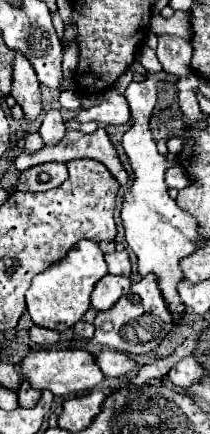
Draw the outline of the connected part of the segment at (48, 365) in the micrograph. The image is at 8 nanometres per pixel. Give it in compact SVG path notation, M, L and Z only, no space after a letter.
M36 350L22 360L22 376L28 378L36 390L50 390L56 396L90 392L104 380L94 354L88 350Z

